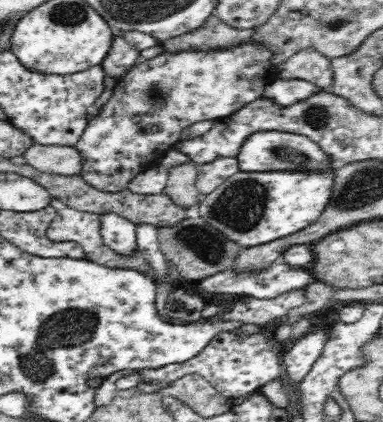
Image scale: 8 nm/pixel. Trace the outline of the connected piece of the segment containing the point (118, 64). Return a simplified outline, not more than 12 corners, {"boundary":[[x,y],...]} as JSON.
{"boundary":[[123,36],[115,37],[101,63],[117,79],[137,65],[139,53]]}

